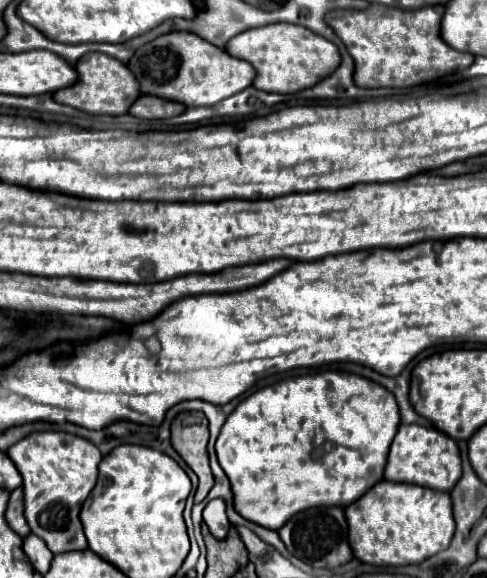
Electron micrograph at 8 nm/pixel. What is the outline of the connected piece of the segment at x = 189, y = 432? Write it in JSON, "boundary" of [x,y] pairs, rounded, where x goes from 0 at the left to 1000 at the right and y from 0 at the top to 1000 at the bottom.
{"boundary":[[[370,715],[353,732],[353,773],[407,822],[407,846],[398,867],[411,870],[435,846],[439,825],[427,804],[427,728],[415,715]]]}

